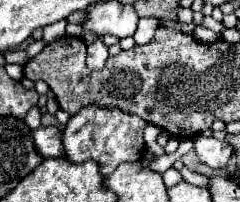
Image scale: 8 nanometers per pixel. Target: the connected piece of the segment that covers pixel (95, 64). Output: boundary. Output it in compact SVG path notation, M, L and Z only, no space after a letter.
M97 39L91 45L87 45L87 67L89 69L101 69L105 65L107 57L109 57L107 45L101 39Z

